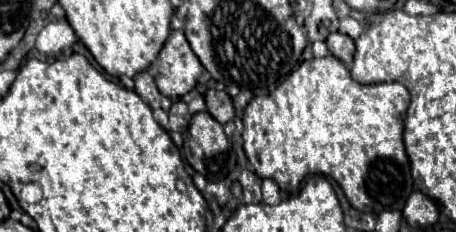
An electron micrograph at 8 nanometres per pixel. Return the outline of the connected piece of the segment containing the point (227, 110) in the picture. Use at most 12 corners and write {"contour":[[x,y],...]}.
{"contour":[[208,89],[208,113],[224,125],[234,117],[228,93]]}

